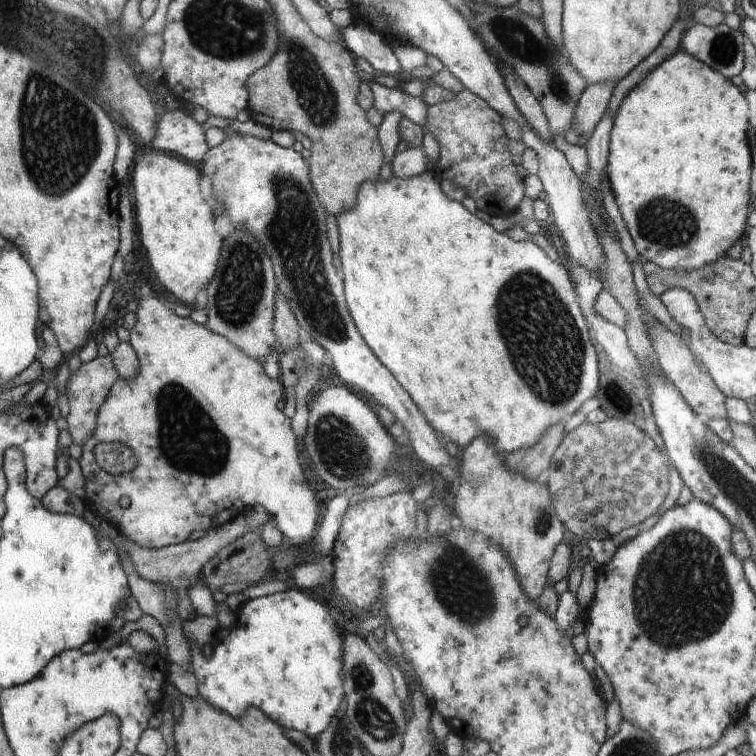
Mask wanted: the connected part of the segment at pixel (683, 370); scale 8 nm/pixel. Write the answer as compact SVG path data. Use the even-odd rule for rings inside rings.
M658 320L654 327L648 329L648 336L657 355L657 364L661 367L667 378L672 380L672 383L678 388L690 409L701 419L725 420L727 418L725 410L726 396L721 394L712 378L699 369L684 339L673 334Z

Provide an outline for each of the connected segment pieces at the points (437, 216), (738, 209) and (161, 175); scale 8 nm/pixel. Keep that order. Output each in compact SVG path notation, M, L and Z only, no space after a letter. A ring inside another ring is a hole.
M428 170L422 175L417 175L409 178L399 178L395 175L390 180L376 180L365 181L358 190L355 206L350 209L345 209L336 218L338 223L338 236L340 237L340 264L342 264L342 270L338 271L343 281L345 302L354 322L357 330L360 332L362 339L366 342L366 345L370 348L370 351L378 358L378 361L396 378L396 381L406 390L406 393L410 396L410 399L414 402L414 405L418 408L418 411L423 415L423 418L428 422L428 425L440 434L444 435L444 438L458 444L458 448L463 450L464 447L469 446L470 442L473 442L480 435L486 436L486 440L492 441L495 450L498 453L508 454L514 453L519 449L530 449L535 443L538 443L550 426L557 425L558 423L565 424L571 421L571 417L576 413L576 410L583 406L584 400L592 398L598 390L598 378L599 378L599 359L593 345L591 344L591 337L589 336L589 328L585 319L583 318L581 309L579 308L579 302L573 281L565 268L552 260L548 259L548 256L533 243L527 241L515 242L510 239L506 233L500 234L496 232L490 224L483 222L475 214L471 214L460 202L454 202L450 200L446 194L441 190L441 179L435 174L433 170Z
M684 50L676 52L674 56L663 61L644 81L632 88L622 100L615 113L605 172L608 175L620 214L622 214L626 228L642 260L652 262L659 268L670 271L692 271L702 269L708 264L717 262L720 258L725 258L729 250L738 243L746 227L749 226L748 216L753 203L750 192L750 170L754 168L754 164L752 164L753 157L750 154L747 136L749 116L746 114L748 114L748 102L739 88L734 86L730 79L726 79L712 68L705 66L700 60L689 56Z
M156 149L144 152L135 163L132 184L136 195L136 224L148 255L148 266L168 292L192 304L194 294L202 287L207 288L217 272L224 240L214 227L213 210L201 194L201 173L192 164Z

